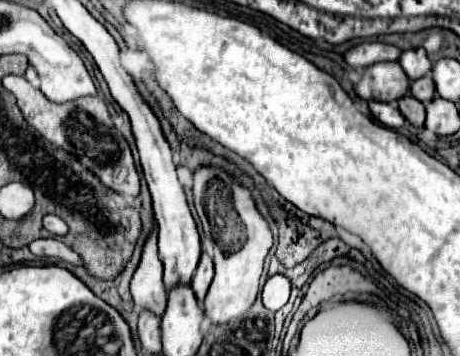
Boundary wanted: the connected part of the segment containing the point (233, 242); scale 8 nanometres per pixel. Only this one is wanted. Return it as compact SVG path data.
M198 166L194 170L194 206L204 226L206 236L214 236L214 280L204 300L206 318L214 324L228 322L242 316L256 300L258 280L264 268L264 260L274 244L270 224L258 212L256 200L248 188L244 188L222 166Z

